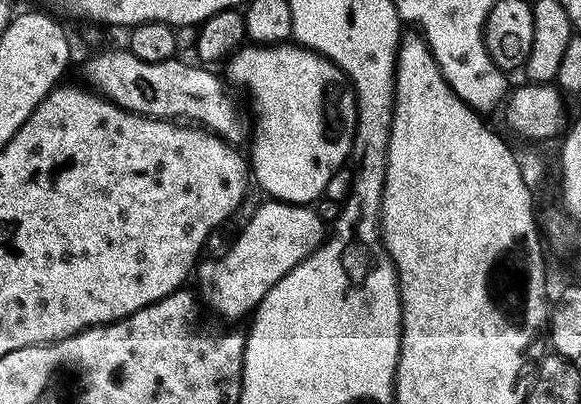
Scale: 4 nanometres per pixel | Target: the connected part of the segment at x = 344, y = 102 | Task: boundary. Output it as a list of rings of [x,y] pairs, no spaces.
[[[284,42],[281,44],[252,44],[240,47],[239,51],[231,53],[226,61],[225,76],[232,85],[236,84],[239,88],[244,88],[251,95],[251,112],[255,115],[255,129],[250,129],[249,140],[251,136],[251,156],[249,152],[249,172],[255,180],[268,193],[266,194],[272,200],[282,200],[284,204],[305,204],[314,205],[315,201],[320,199],[326,193],[329,186],[329,178],[339,168],[348,163],[351,147],[355,141],[355,121],[358,118],[358,110],[355,102],[355,89],[352,88],[350,80],[343,75],[343,72],[331,60],[326,60],[320,52],[313,52],[310,48],[304,48],[294,42]]]

